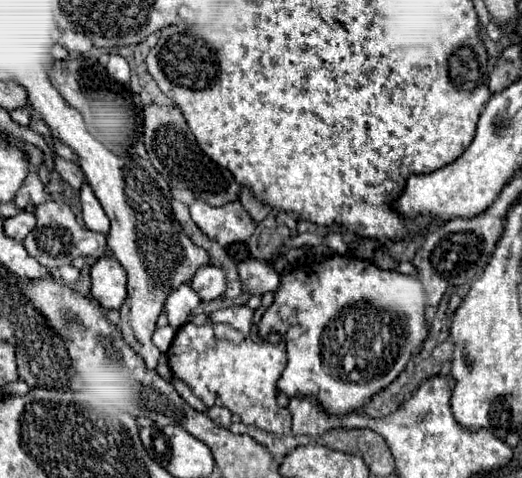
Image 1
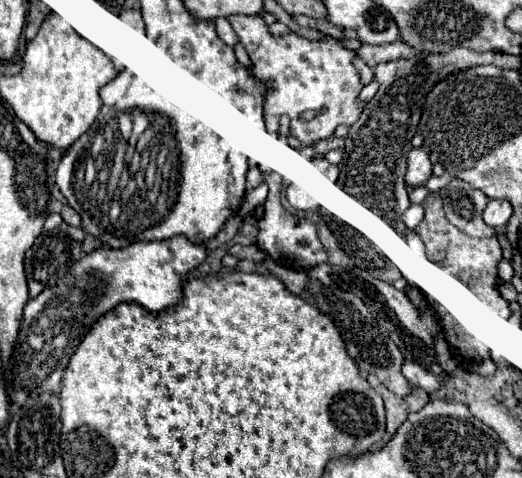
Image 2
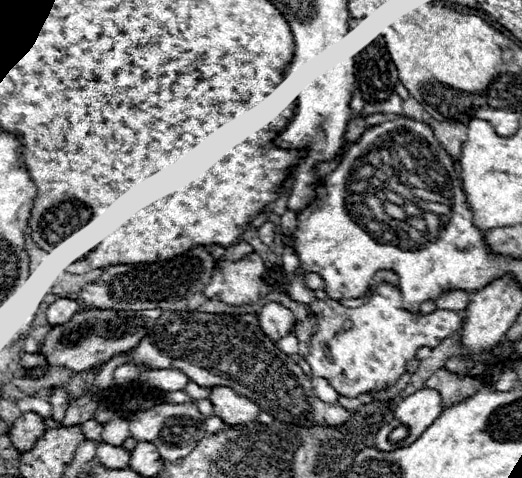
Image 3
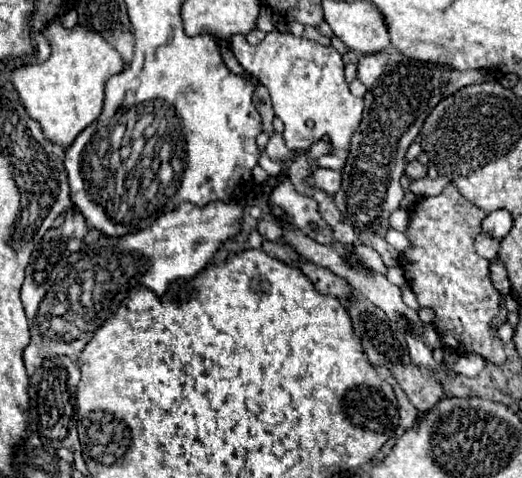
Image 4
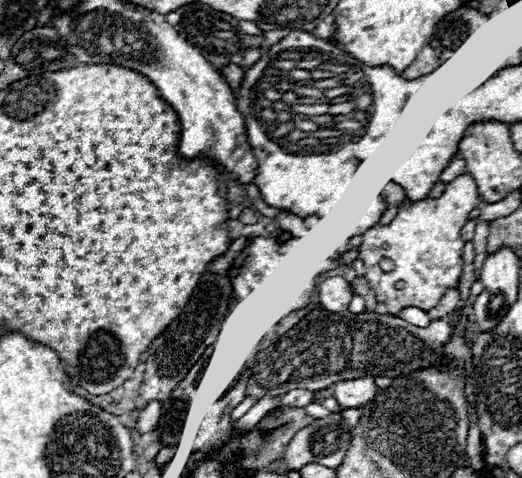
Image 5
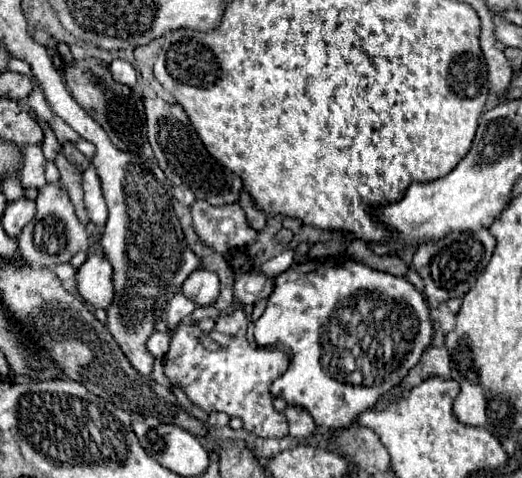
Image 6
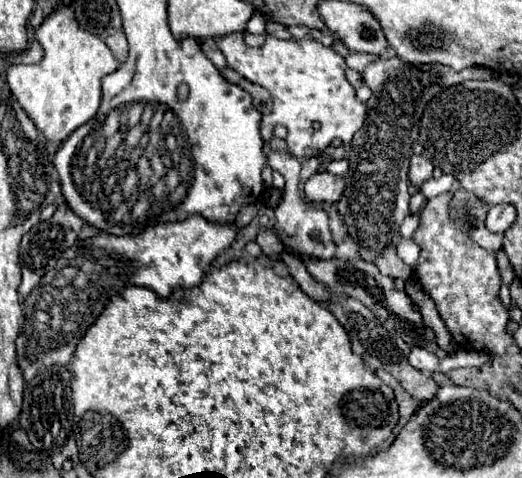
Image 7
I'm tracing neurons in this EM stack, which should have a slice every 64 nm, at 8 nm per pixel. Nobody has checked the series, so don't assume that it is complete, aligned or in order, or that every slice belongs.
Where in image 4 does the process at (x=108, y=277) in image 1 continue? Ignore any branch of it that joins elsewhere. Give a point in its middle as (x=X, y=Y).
(x=417, y=171)

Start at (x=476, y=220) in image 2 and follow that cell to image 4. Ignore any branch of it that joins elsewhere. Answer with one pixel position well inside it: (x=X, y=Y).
(x=487, y=247)

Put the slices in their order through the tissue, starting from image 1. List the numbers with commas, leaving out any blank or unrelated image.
1, 6, 3, 5, 2, 7, 4

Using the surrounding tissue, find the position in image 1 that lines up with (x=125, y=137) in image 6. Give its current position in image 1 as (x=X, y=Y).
(x=121, y=147)

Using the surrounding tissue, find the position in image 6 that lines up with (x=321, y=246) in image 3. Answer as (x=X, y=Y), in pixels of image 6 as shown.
(x=292, y=292)

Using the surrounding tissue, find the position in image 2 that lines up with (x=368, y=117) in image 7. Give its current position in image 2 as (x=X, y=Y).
(x=373, y=107)

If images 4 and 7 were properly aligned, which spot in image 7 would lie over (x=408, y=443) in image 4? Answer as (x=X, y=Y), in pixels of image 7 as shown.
(x=412, y=434)

